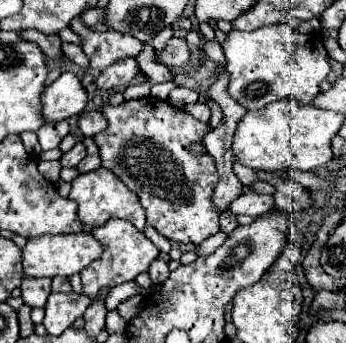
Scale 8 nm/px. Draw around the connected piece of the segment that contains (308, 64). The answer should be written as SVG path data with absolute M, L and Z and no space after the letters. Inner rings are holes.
M268 25L250 33L230 31L222 49L230 75L230 97L248 111L288 97L294 97L300 105L308 105L320 93L320 83L330 73L320 33L304 35L290 25Z

